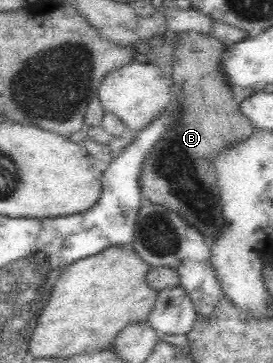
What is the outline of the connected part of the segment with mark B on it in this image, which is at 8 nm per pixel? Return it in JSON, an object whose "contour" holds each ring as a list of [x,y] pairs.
{"contour":[[[182,32],[182,34],[177,34],[176,42],[174,42],[174,66],[172,66],[172,78],[170,80],[171,87],[177,87],[180,90],[176,99],[172,100],[173,106],[177,108],[173,123],[169,126],[170,130],[166,132],[166,138],[162,138],[160,142],[158,142],[158,146],[154,146],[154,150],[148,153],[144,164],[142,165],[142,170],[140,173],[140,188],[141,188],[141,196],[149,202],[160,205],[160,208],[166,210],[172,210],[177,212],[188,225],[196,228],[198,233],[202,234],[202,237],[206,238],[208,241],[208,248],[210,248],[210,243],[215,241],[215,238],[218,236],[218,231],[223,229],[223,226],[227,223],[225,218],[222,218],[222,203],[220,202],[220,189],[218,186],[218,178],[216,178],[216,172],[214,172],[214,166],[212,166],[212,162],[214,162],[215,158],[224,150],[230,150],[234,144],[240,144],[240,142],[244,142],[244,140],[248,140],[250,136],[254,134],[254,128],[248,121],[248,118],[244,116],[244,114],[240,113],[240,98],[238,94],[232,90],[230,87],[230,83],[225,78],[223,71],[221,70],[221,56],[224,50],[226,49],[226,45],[222,44],[216,38],[212,36],[203,36],[202,34],[197,34],[196,32]]]}

